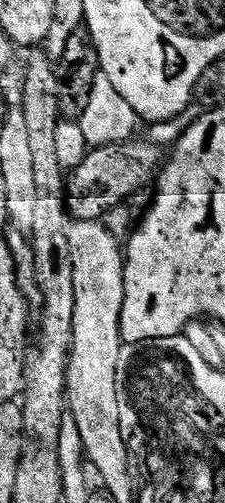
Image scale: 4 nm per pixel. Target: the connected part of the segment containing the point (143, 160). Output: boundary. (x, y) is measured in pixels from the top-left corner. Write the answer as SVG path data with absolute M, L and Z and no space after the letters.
M150 140L136 141L91 147L82 164L70 171L66 178L66 187L68 213L73 219L82 222L103 219L115 206L127 203L131 194L136 194L147 186L149 189L155 183L160 168L166 161L165 151Z

